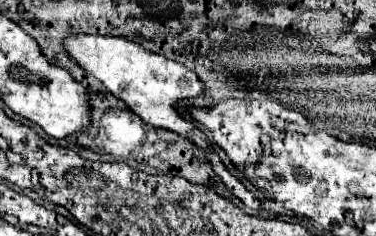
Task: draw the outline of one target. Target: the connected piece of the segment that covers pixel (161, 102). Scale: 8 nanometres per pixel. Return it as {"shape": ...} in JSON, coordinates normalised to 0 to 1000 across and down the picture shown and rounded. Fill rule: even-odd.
{"shape":[[[202,140],[202,148],[181,148],[165,182],[170,182],[170,199],[176,199],[181,242],[191,242],[197,267],[207,267],[234,318],[250,318],[261,343],[271,343],[271,360],[277,360],[309,419],[330,428],[330,436],[340,445],[340,462],[356,470],[378,513],[388,513],[394,530],[410,530],[410,538],[431,538],[431,547],[463,555],[463,564],[473,564],[473,572],[484,572],[484,581],[495,581],[495,589],[505,589],[516,614],[527,614],[527,623],[548,648],[553,682],[559,682],[559,699],[564,699],[564,716],[569,716],[569,733],[590,758],[590,775],[601,784],[601,801],[606,801],[622,835],[633,835],[633,843],[638,843],[654,877],[665,877],[665,886],[686,886],[686,877],[691,877],[691,852],[686,852],[622,742],[612,742],[606,716],[590,699],[585,665],[580,665],[580,657],[569,648],[569,631],[559,623],[553,581],[548,581],[532,547],[521,547],[505,513],[495,513],[489,496],[479,496],[473,470],[463,462],[463,436],[468,436],[473,411],[527,411],[527,403],[537,403],[543,360],[527,343],[521,309],[511,309],[505,292],[495,292],[489,275],[479,275],[479,267],[468,267],[468,258],[452,258],[452,250],[441,250],[441,242],[426,242],[426,233],[404,225],[404,216],[388,216],[378,191],[367,191],[367,182],[356,182],[356,174],[340,174],[340,165],[330,165],[330,157],[266,157],[266,148]]]}

